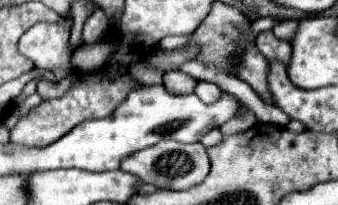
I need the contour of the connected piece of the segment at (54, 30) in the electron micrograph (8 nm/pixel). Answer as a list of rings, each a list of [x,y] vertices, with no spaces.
[[[39,23],[39,25],[33,25],[19,41],[19,51],[29,57],[35,67],[47,67],[47,69],[53,69],[53,73],[57,75],[57,79],[63,79],[65,75],[71,73],[71,63],[69,63],[69,57],[71,57],[71,51],[67,47],[69,43],[69,29],[63,27],[63,25],[55,25],[55,23]]]

